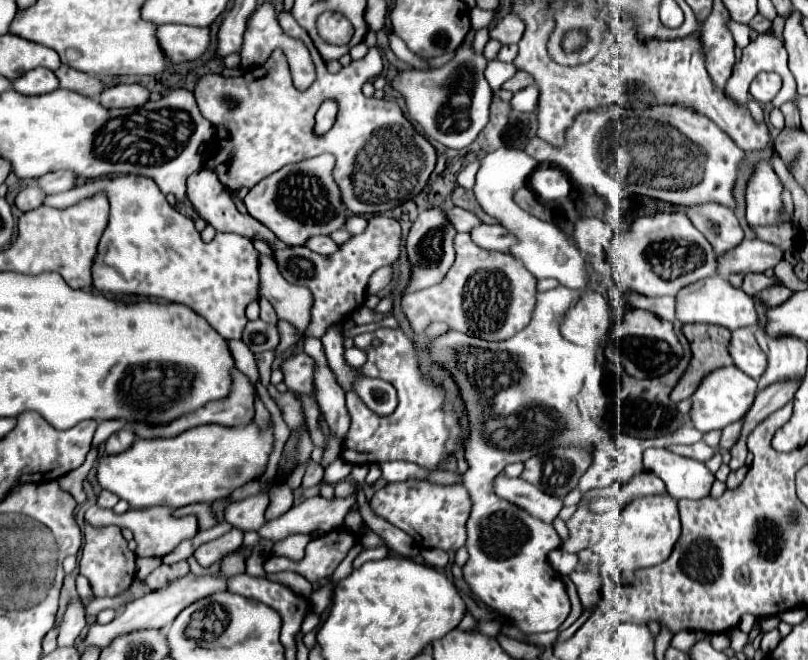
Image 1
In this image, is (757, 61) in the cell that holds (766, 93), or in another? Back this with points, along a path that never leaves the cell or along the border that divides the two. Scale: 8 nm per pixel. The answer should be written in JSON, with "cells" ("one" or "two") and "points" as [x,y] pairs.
{"cells":"two","points":[[750,98],[750,85],[752,84],[752,81],[763,72],[778,73],[778,75],[782,77],[782,89]]}

